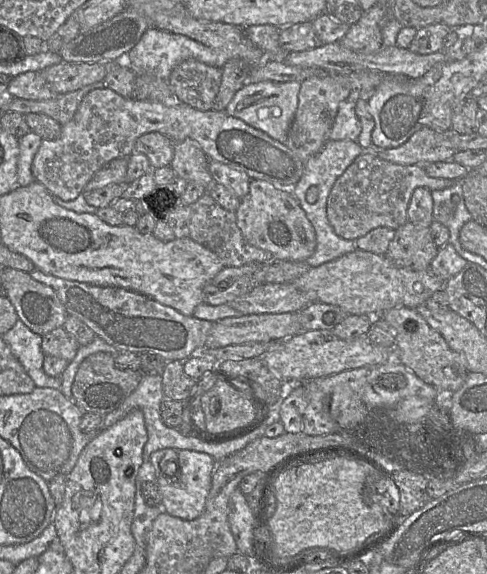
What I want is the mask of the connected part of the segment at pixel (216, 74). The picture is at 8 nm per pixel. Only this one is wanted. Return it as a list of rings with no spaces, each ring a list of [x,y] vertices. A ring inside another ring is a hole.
[[[194,59],[180,63],[168,79],[181,102],[201,111],[213,109],[221,81],[221,68]]]

